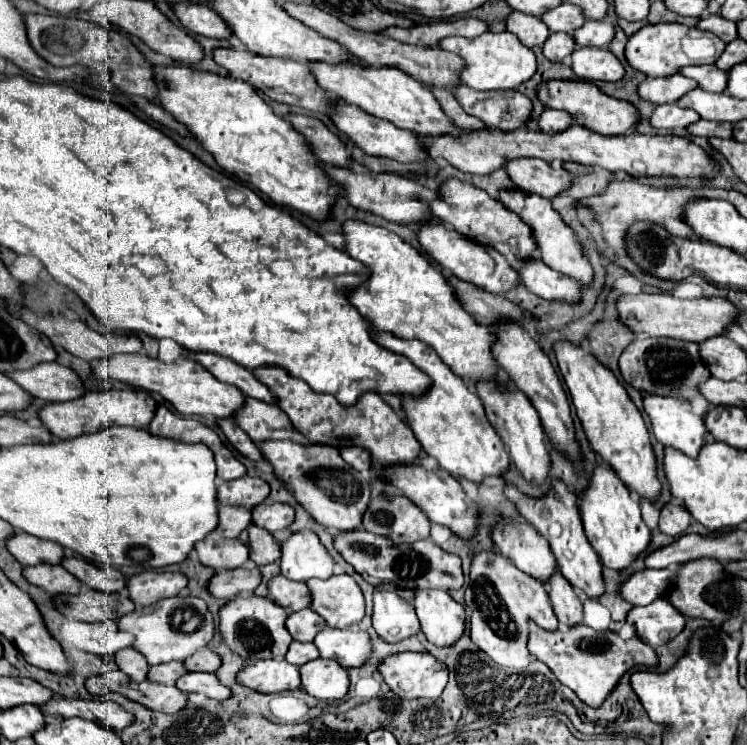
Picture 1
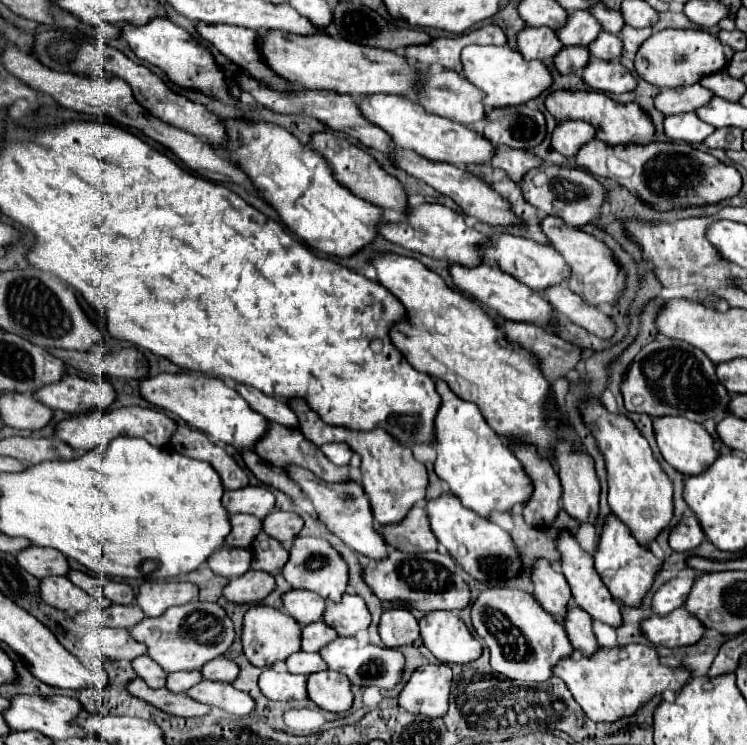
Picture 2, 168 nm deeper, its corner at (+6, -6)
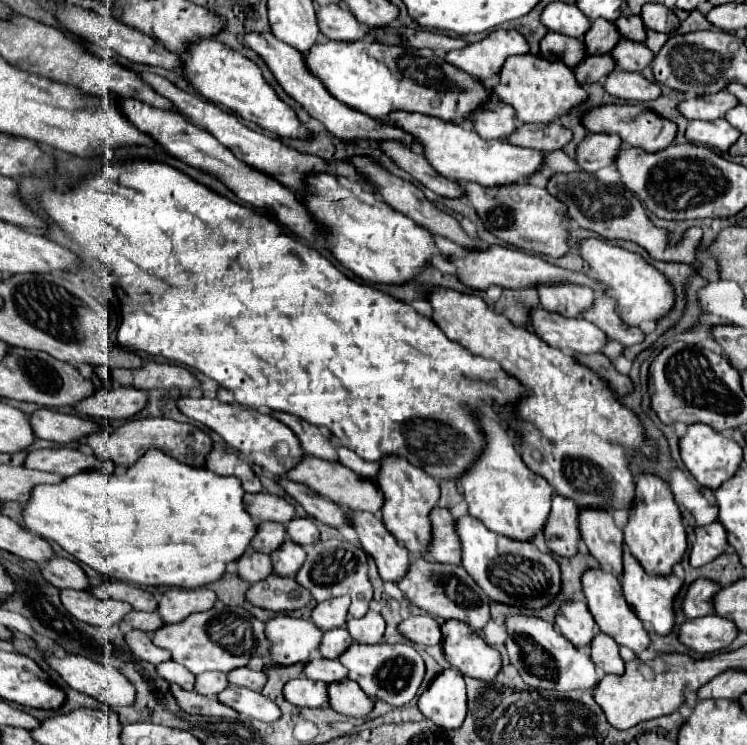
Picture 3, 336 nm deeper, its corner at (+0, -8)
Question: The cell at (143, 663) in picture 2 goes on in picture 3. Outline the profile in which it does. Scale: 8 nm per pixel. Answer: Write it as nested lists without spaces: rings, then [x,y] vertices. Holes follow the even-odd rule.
[[[173,660],[159,664],[159,666],[157,666],[157,672],[159,672],[165,680],[169,680],[169,682],[173,682],[173,684],[181,684],[181,686],[187,688],[187,690],[193,690],[193,686],[195,686],[195,674],[189,672],[183,664],[177,664],[177,662],[173,662]]]

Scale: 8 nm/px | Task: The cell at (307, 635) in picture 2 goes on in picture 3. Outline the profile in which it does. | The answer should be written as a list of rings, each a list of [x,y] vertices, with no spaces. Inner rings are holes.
[[[333,628],[331,632],[323,634],[323,644],[321,644],[319,650],[325,658],[335,660],[351,646],[351,642],[353,642],[353,638],[347,632],[347,628]]]

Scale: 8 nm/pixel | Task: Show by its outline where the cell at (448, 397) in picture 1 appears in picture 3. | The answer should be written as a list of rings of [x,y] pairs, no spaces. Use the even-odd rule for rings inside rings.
[[[483,416],[483,428],[487,428],[487,452],[483,452],[483,460],[479,460],[479,464],[475,464],[475,468],[461,480],[469,514],[495,534],[529,542],[543,532],[555,492],[551,492],[551,484],[547,484],[543,476],[527,468],[519,450],[515,450],[515,440],[495,418]]]

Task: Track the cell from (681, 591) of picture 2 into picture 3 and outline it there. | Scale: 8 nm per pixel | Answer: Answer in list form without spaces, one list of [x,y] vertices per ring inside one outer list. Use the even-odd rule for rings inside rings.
[[[697,578],[689,590],[687,596],[683,600],[683,612],[687,618],[699,618],[699,616],[707,616],[707,614],[715,614],[715,606],[713,606],[713,598],[715,594],[721,590],[721,584],[711,582],[707,578]]]

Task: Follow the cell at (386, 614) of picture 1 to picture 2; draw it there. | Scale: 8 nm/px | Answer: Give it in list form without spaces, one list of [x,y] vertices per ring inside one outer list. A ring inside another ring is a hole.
[[[391,608],[381,614],[379,636],[387,648],[413,644],[419,638],[419,624],[405,608]]]

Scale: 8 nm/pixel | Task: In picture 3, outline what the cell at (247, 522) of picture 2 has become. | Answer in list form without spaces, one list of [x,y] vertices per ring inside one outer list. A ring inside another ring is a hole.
[[[263,522],[259,526],[257,538],[253,540],[253,550],[263,552],[263,554],[271,554],[275,550],[279,550],[287,540],[287,530],[285,524],[279,522]]]

